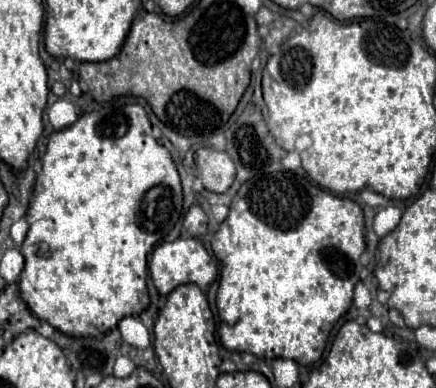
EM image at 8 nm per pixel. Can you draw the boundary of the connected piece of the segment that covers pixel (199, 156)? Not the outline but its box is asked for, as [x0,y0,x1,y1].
[194,148,236,192]

